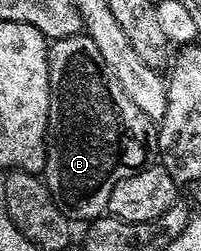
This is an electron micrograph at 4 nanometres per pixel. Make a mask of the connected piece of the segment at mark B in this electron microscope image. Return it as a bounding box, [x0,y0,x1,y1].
[42,35,159,223]

